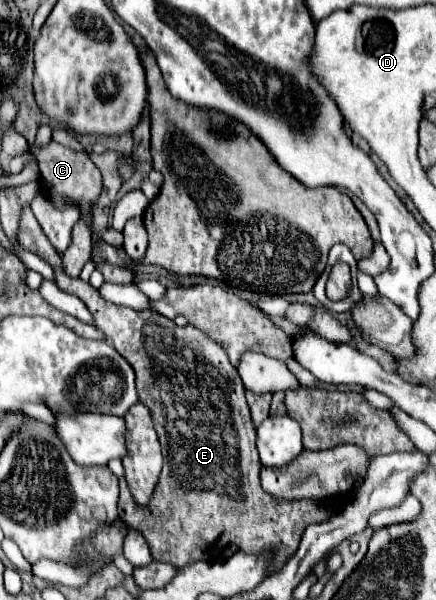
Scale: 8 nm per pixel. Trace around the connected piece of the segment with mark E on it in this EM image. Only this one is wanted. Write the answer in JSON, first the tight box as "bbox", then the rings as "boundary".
{"bbox":[18,206,334,572],"boundary":[[[26,206],[20,216],[18,240],[24,250],[38,254],[54,268],[56,284],[62,290],[76,294],[80,300],[84,300],[84,304],[94,316],[96,326],[104,332],[106,340],[118,350],[118,354],[122,354],[130,362],[130,366],[136,372],[138,398],[150,410],[152,424],[162,444],[164,468],[148,508],[136,505],[126,479],[119,478],[119,504],[123,508],[125,522],[130,528],[140,530],[146,536],[148,544],[172,544],[172,554],[184,554],[184,556],[172,556],[172,560],[182,560],[182,566],[196,562],[198,552],[216,552],[222,544],[238,544],[242,552],[256,554],[256,556],[260,556],[264,550],[274,550],[276,572],[280,572],[284,568],[284,562],[288,562],[288,558],[292,558],[294,550],[298,548],[304,528],[308,524],[326,522],[334,514],[334,508],[332,508],[332,500],[326,500],[326,504],[324,500],[284,502],[264,492],[258,478],[260,460],[254,446],[254,426],[244,398],[244,384],[238,376],[238,370],[230,364],[226,352],[190,324],[186,328],[178,328],[170,318],[164,318],[154,310],[136,312],[126,306],[116,306],[104,300],[100,292],[94,286],[90,286],[90,282],[84,282],[80,278],[68,278],[68,274],[64,274],[60,254],[54,248],[50,248],[50,242],[44,236],[30,206]]]}

